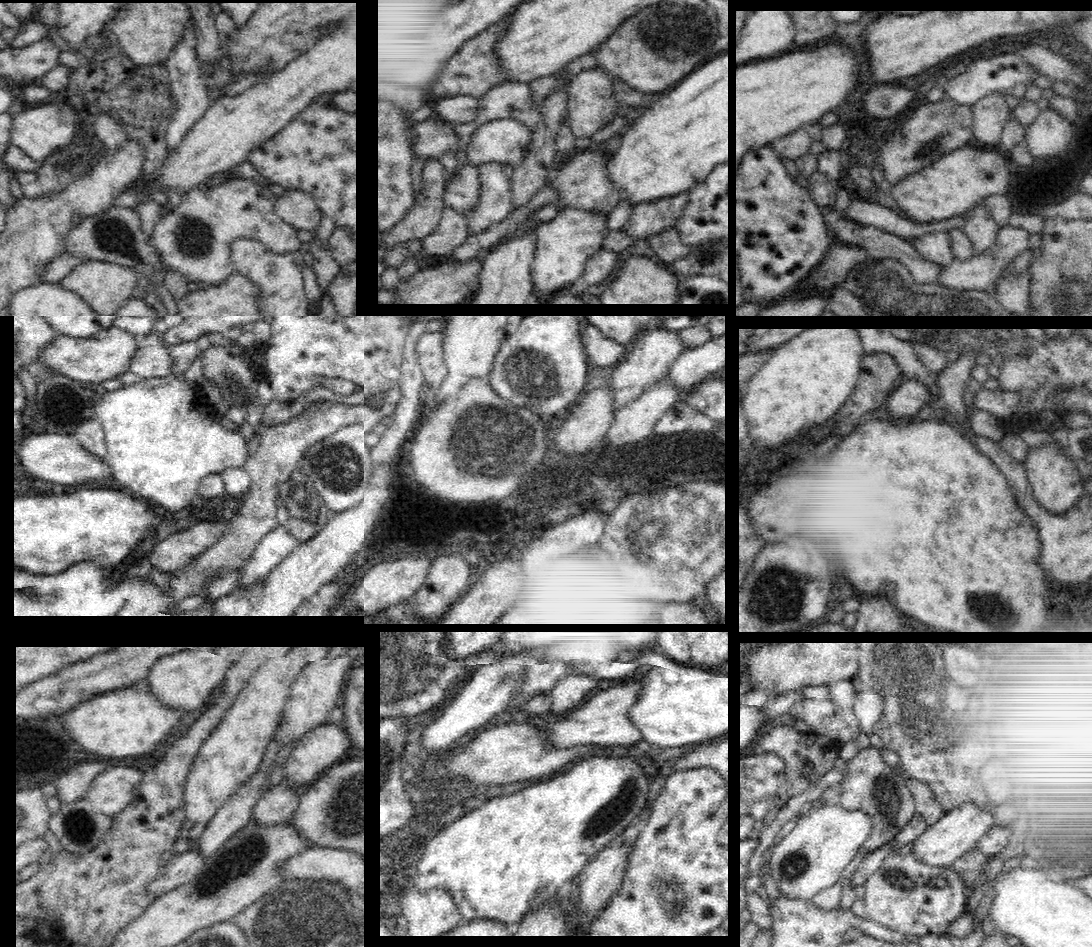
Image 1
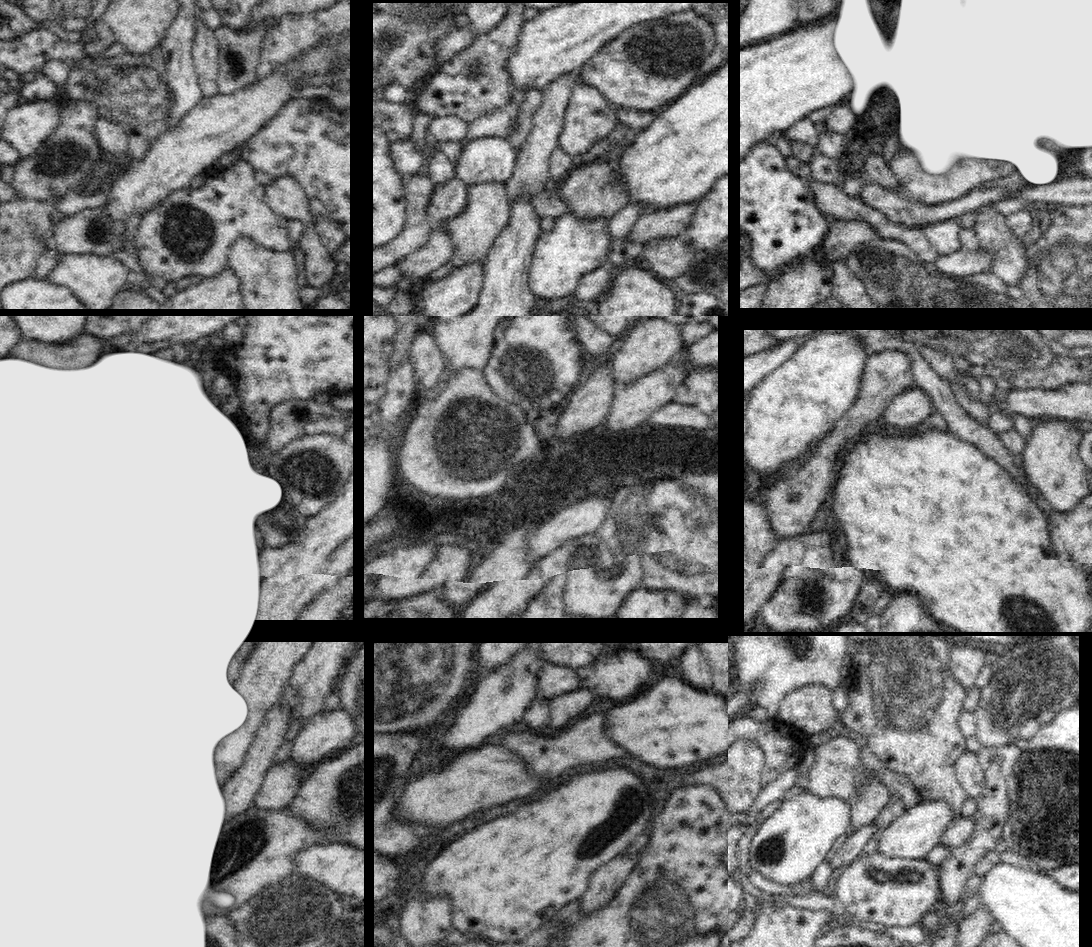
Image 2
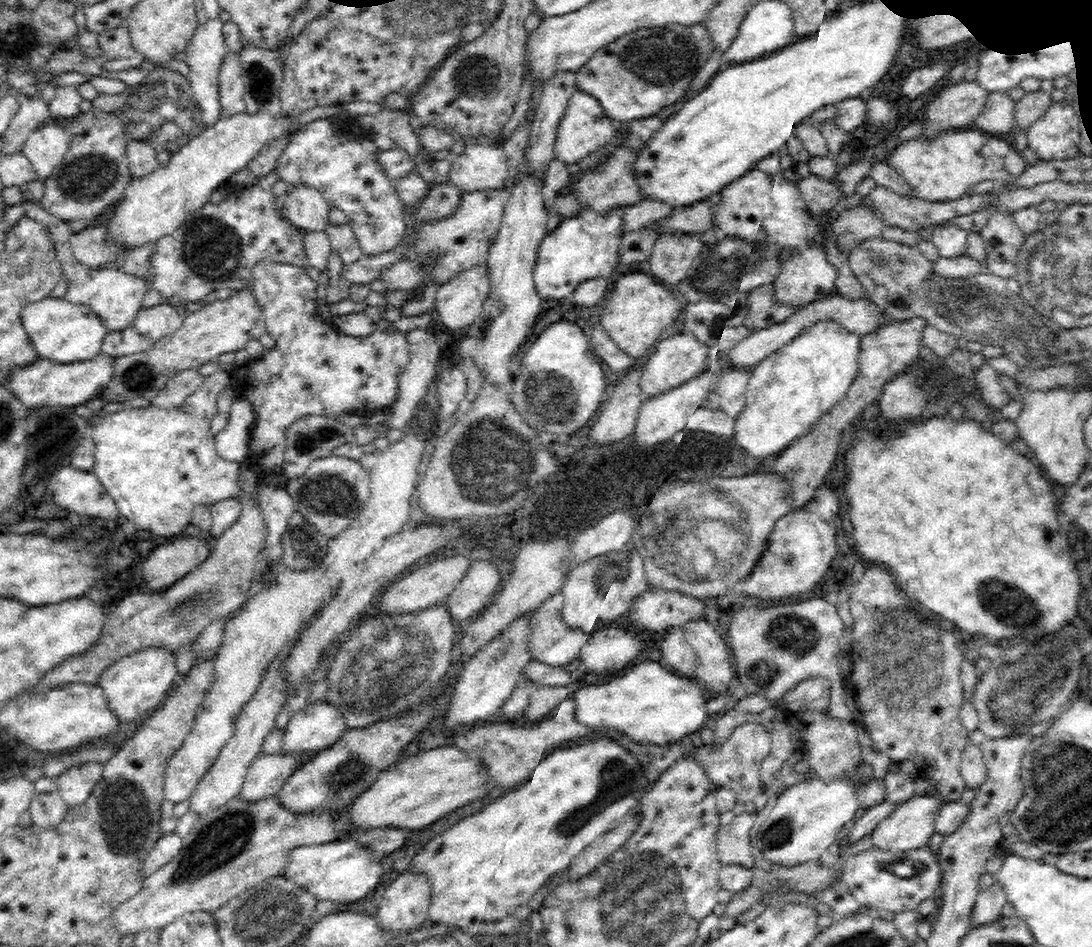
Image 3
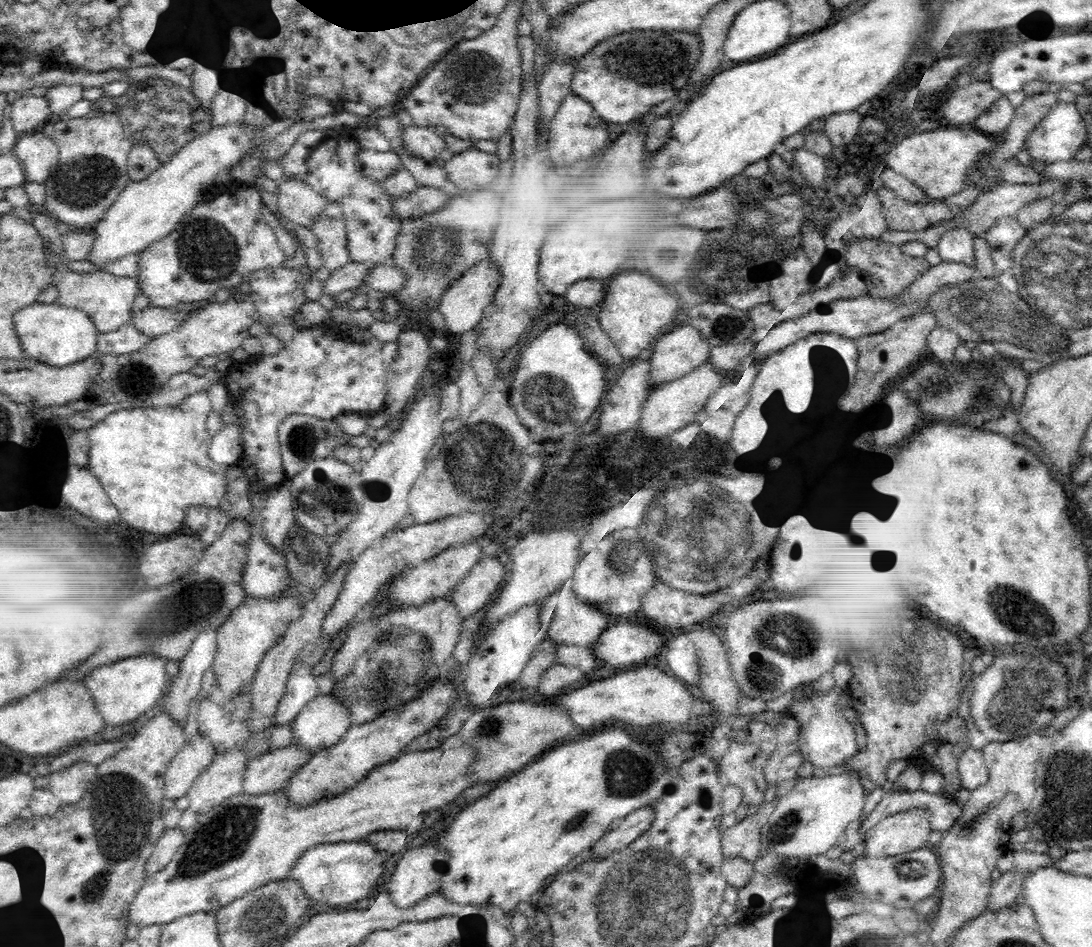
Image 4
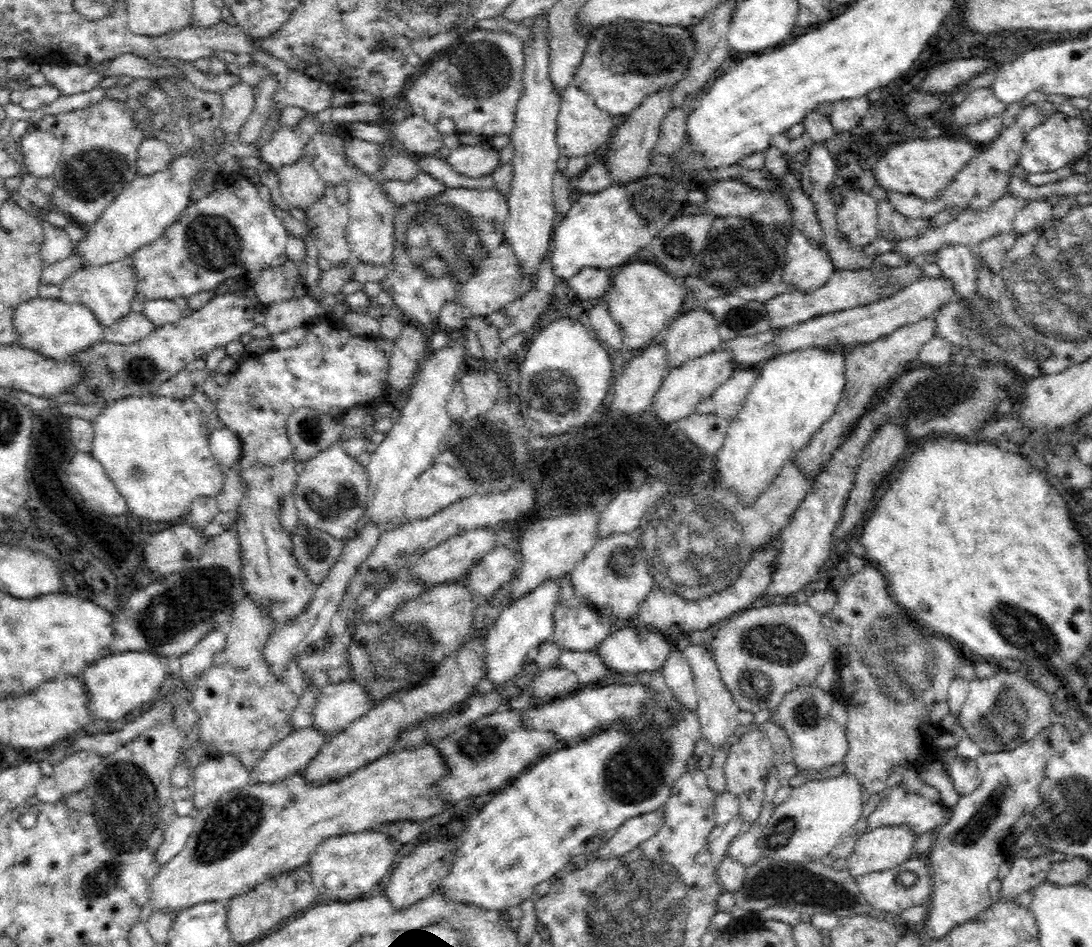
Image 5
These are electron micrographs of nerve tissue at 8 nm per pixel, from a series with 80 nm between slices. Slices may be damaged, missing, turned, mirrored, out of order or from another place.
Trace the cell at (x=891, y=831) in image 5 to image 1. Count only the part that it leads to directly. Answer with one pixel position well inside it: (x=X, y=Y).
(x=957, y=833)

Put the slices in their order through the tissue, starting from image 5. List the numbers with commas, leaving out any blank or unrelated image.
5, 4, 3, 2, 1

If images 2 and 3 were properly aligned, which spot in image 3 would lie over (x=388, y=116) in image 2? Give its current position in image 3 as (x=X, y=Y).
(x=389, y=122)

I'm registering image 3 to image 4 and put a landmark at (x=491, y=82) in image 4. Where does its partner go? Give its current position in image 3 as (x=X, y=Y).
(x=494, y=82)

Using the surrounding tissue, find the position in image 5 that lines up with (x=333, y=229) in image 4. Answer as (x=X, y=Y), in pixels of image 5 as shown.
(x=339, y=220)

